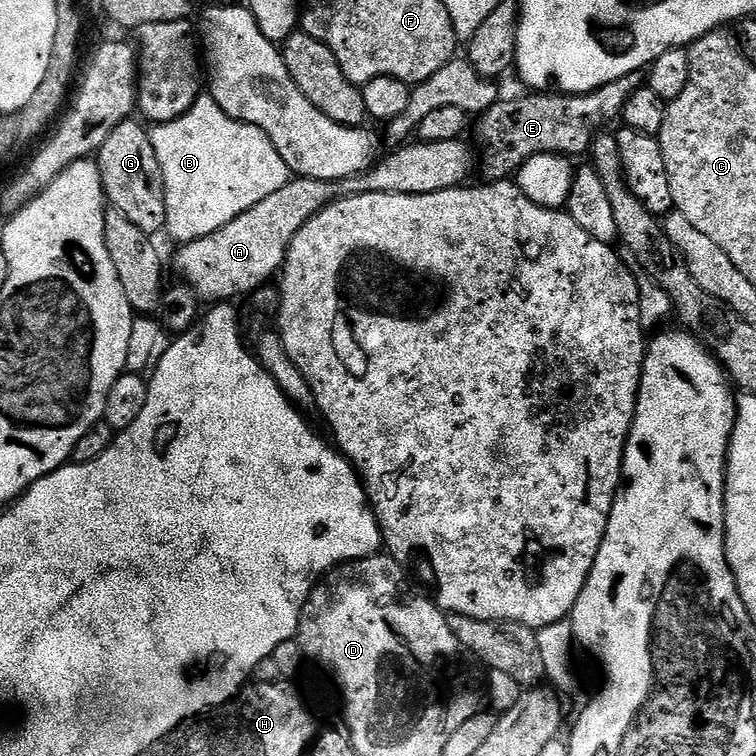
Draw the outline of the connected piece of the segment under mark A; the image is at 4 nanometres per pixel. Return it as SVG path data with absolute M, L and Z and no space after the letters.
M461 138L459 140L451 140L450 142L426 142L425 140L420 140L419 142L409 142L403 146L397 147L392 150L392 153L388 157L381 159L379 162L372 165L365 172L359 172L353 176L347 176L341 180L310 180L307 178L292 178L286 186L282 186L282 190L278 190L274 194L270 194L270 198L262 198L262 202L258 202L258 206L250 206L250 210L243 212L238 218L234 218L234 222L230 222L226 226L222 226L218 230L214 230L214 234L209 236L200 236L196 240L188 240L187 242L181 243L180 248L176 252L176 268L181 272L183 283L187 284L188 287L195 290L196 293L200 295L201 301L208 302L232 302L235 301L235 296L244 296L249 292L249 294L255 293L257 290L265 287L269 283L268 280L277 275L284 267L284 259L288 257L288 247L290 242L294 238L294 234L298 234L298 230L302 230L302 226L306 226L306 222L310 217L315 216L321 208L325 208L327 204L331 204L334 200L339 200L342 196L357 196L358 194L434 194L435 192L441 192L442 190L450 190L451 188L459 188L461 186L467 185L468 180L478 168L478 156L474 151L473 145L471 143L467 144L467 139Z

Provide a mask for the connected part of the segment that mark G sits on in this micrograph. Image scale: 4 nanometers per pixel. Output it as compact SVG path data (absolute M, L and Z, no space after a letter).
M129 118L114 126L110 138L102 142L95 162L100 167L107 203L126 214L126 218L130 218L138 230L157 234L163 233L166 228L166 190L162 182L162 166L158 166L158 154L154 154L151 131L143 126L136 118Z

